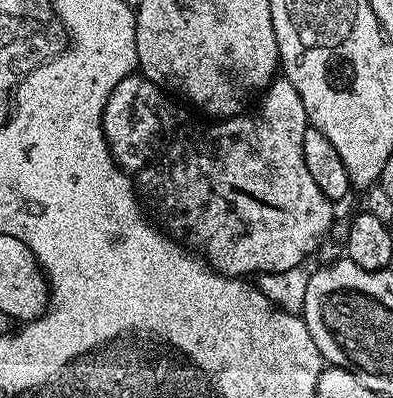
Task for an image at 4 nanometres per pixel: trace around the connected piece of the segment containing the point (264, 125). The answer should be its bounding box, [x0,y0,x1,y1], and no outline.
[101,75,335,279]

